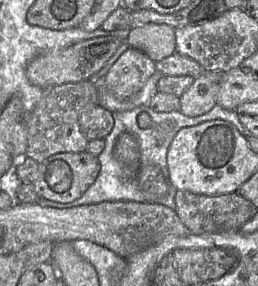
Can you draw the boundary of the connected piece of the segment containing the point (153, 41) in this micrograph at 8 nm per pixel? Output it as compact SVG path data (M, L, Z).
M147 23L132 27L126 42L155 63L176 53L175 29L166 24Z

